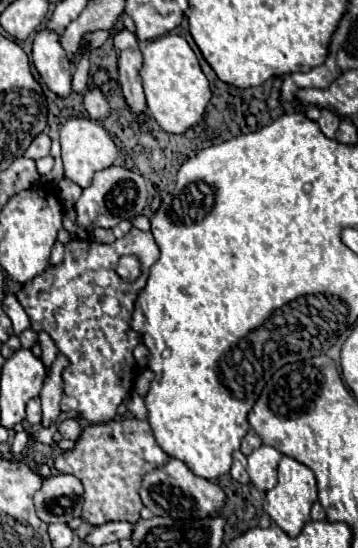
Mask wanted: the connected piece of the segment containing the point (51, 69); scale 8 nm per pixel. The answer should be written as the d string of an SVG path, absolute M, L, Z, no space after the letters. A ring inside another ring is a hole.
M48 30L36 32L32 46L32 62L42 82L48 86L48 90L52 90L60 98L66 98L70 94L72 74L70 74L70 62L58 38L60 38L58 34Z

